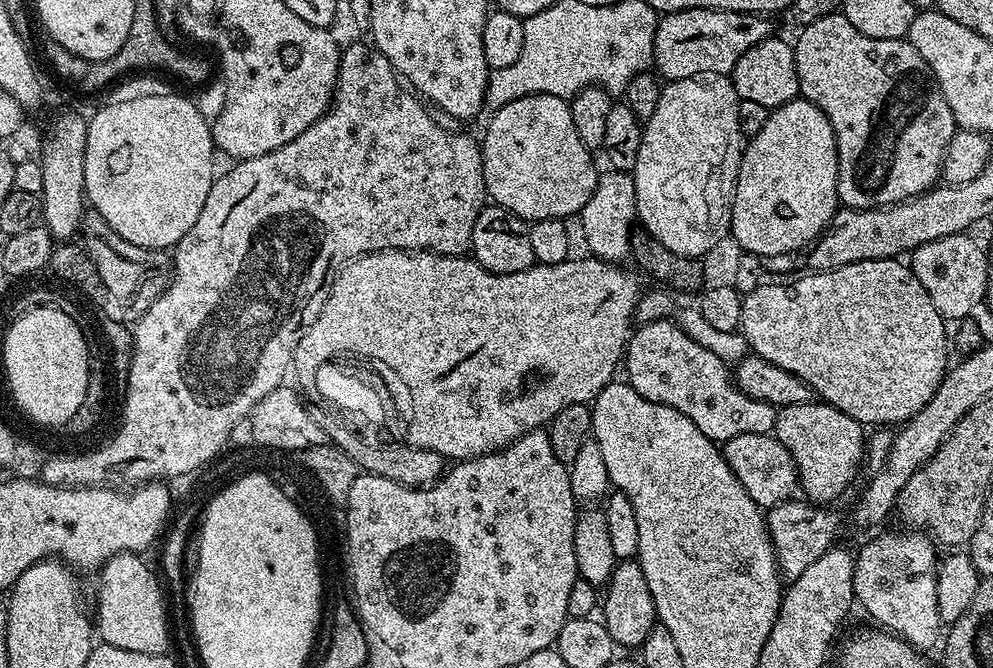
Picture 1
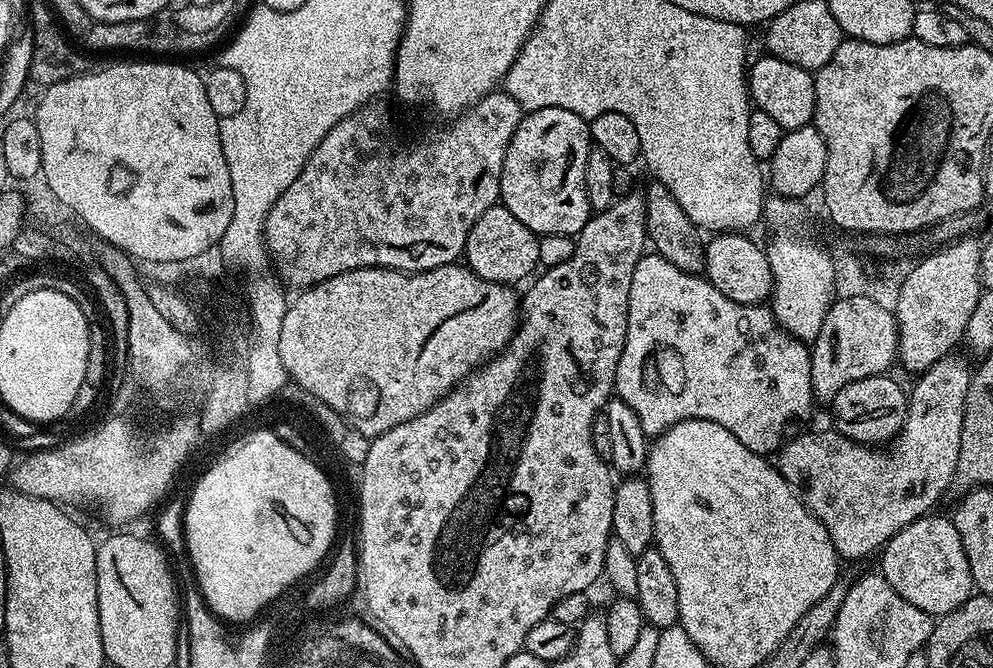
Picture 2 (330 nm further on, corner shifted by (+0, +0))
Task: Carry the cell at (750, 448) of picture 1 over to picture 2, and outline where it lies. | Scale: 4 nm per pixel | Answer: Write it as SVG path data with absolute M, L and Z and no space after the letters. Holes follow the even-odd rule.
M949 354L944 356L941 360L936 362L934 366L928 368L927 371L919 375L917 380L920 381L913 386L912 392L910 388L908 413L904 419L902 430L896 435L896 439L891 441L890 447L887 450L881 450L876 446L860 444L856 440L851 440L850 438L840 435L840 433L835 430L829 430L829 432L808 432L805 436L796 436L792 441L789 439L787 443L779 449L778 457L780 456L780 461L778 461L778 467L782 474L782 478L792 487L792 491L799 496L803 504L810 509L814 514L814 518L818 518L818 522L822 522L822 526L826 526L826 534L830 534L830 542L836 548L837 557L843 558L845 561L847 561L846 559L860 560L863 556L870 555L871 552L879 553L894 534L898 534L906 525L914 523L916 520L919 520L921 516L931 513L933 509L935 509L932 507L943 498L944 491L946 491L948 487L950 489L953 487L956 479L956 467L958 466L958 450L962 442L962 414L964 413L964 403L966 402L966 390L970 386L973 374L973 369L970 367L970 364L968 368L967 362L964 361L962 357L956 355L957 354Z

